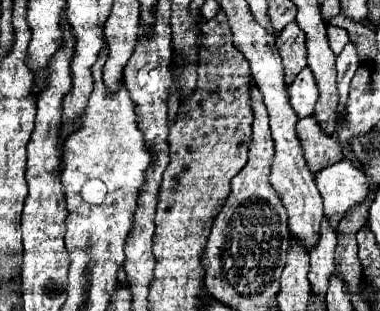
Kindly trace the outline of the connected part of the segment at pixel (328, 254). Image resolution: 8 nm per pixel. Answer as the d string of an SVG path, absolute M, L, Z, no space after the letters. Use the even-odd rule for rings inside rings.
M323 219L323 229L319 231L319 245L311 249L311 271L309 271L309 281L311 281L311 291L317 295L327 293L327 283L331 273L335 271L335 229L327 225Z

